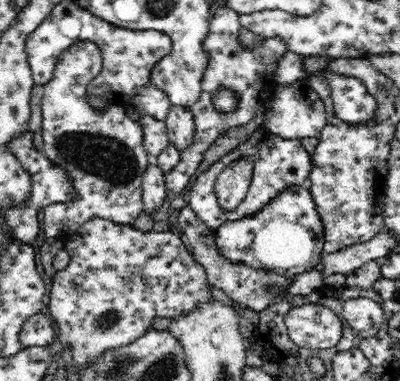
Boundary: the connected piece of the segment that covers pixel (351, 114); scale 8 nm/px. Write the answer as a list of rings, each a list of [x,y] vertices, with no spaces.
[[[324,69],[316,71],[315,75],[326,78],[330,84],[332,107],[342,121],[350,125],[368,125],[372,121],[378,103],[361,79]]]

